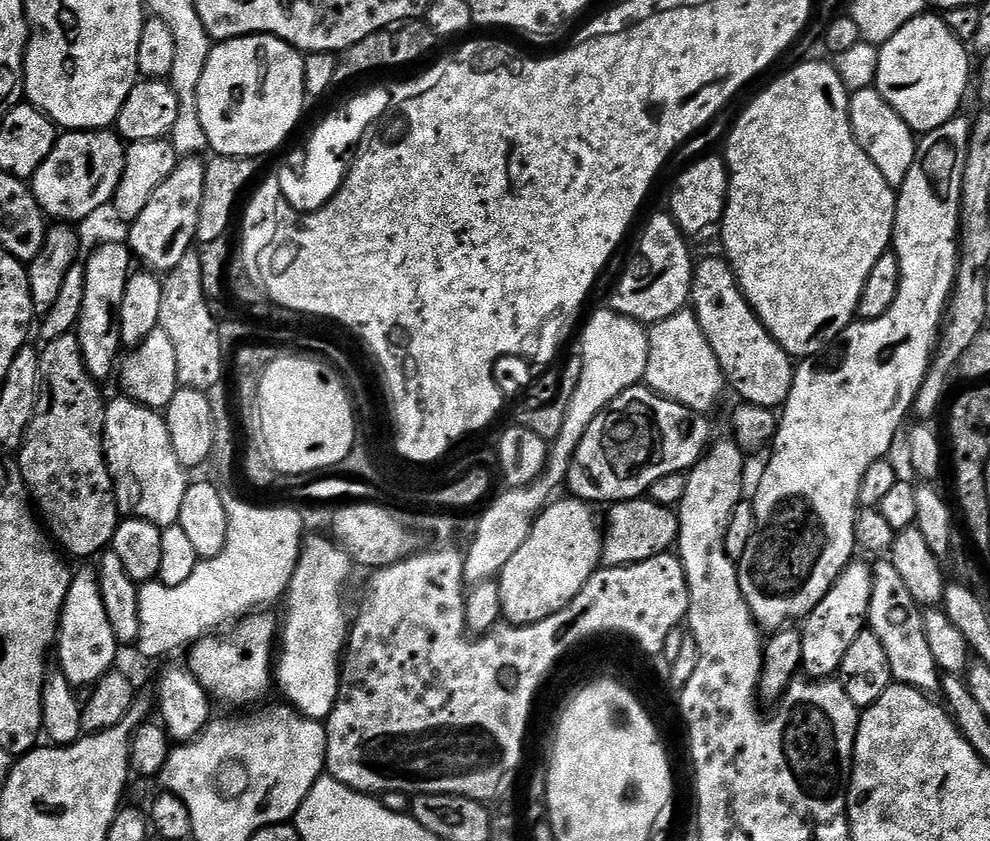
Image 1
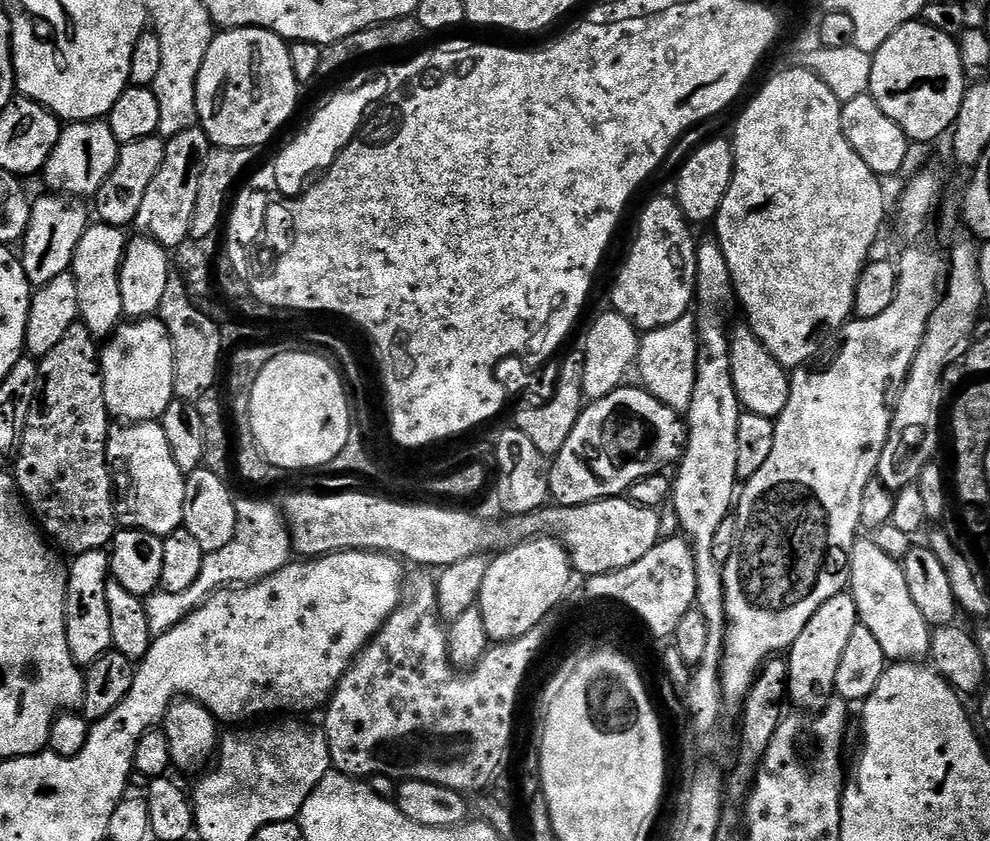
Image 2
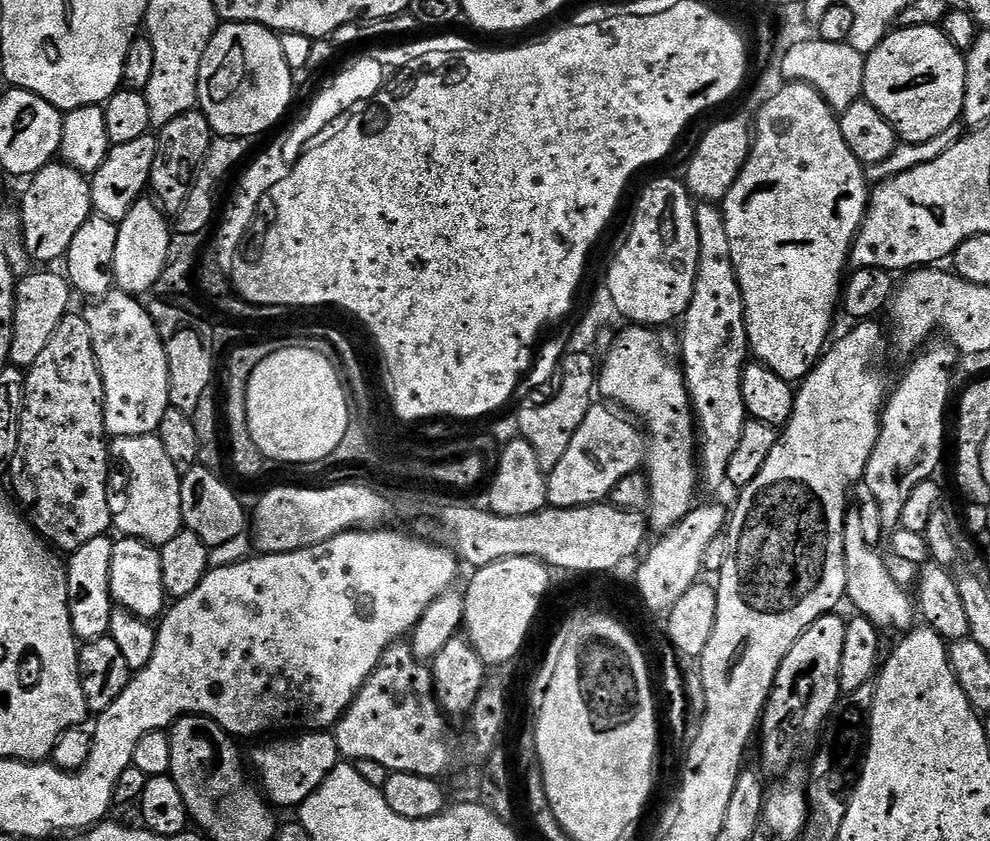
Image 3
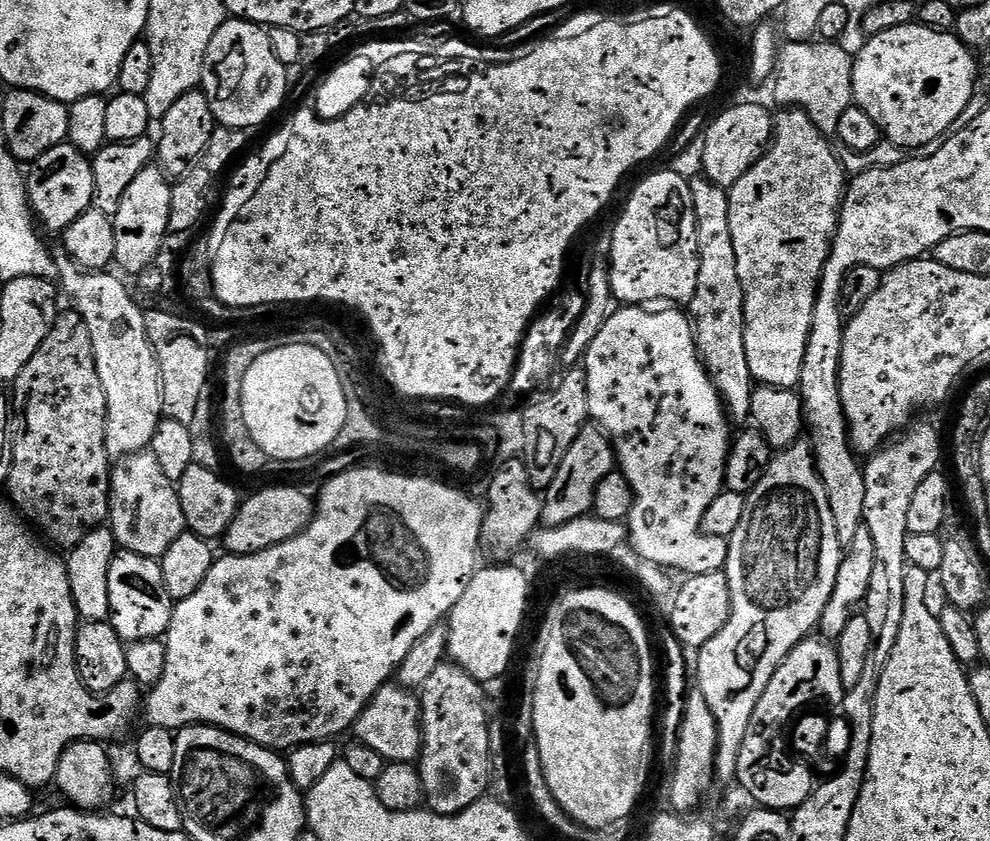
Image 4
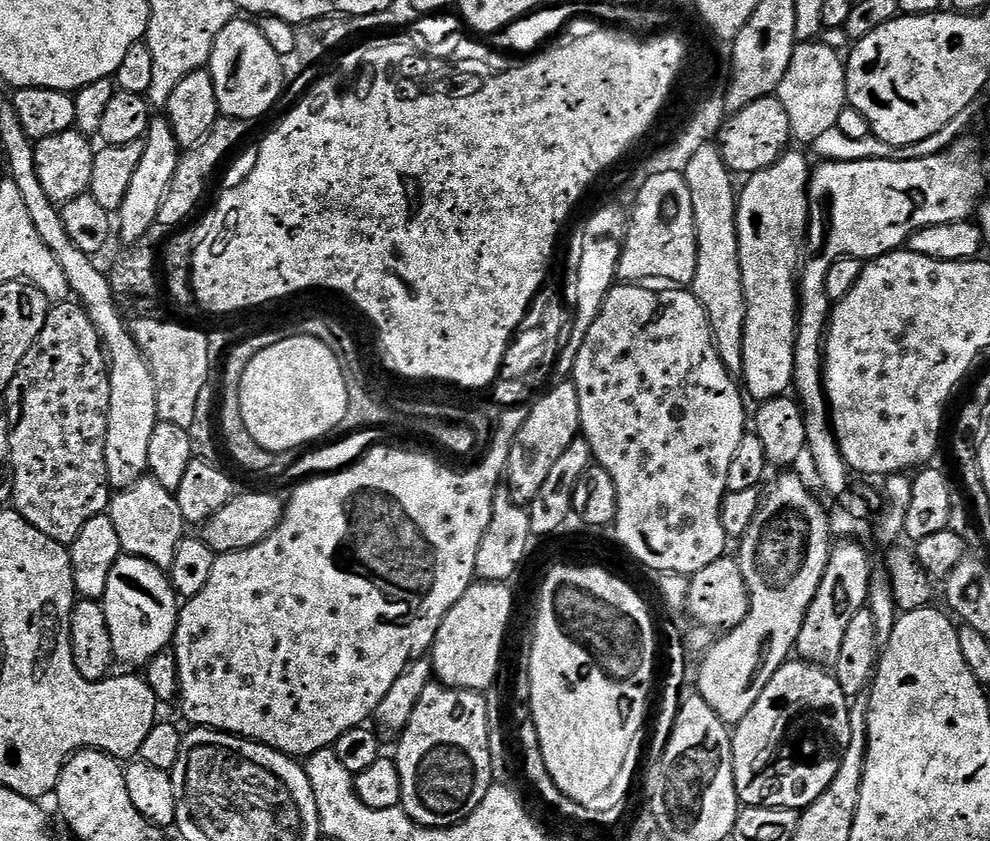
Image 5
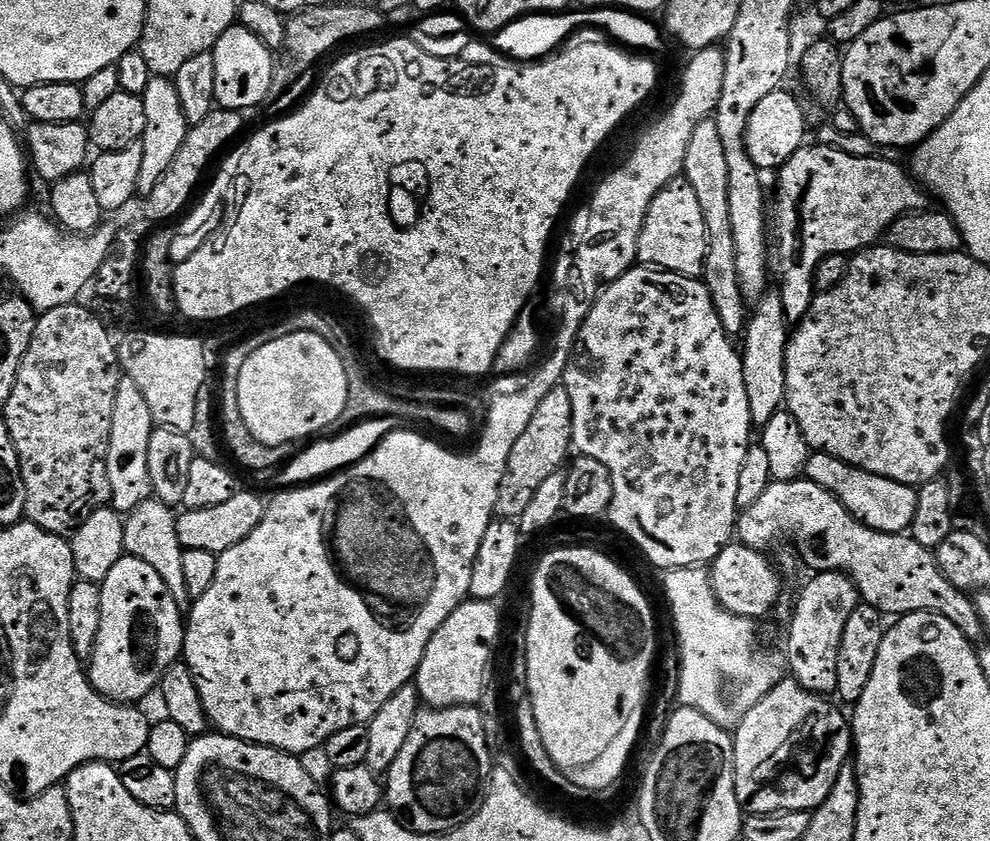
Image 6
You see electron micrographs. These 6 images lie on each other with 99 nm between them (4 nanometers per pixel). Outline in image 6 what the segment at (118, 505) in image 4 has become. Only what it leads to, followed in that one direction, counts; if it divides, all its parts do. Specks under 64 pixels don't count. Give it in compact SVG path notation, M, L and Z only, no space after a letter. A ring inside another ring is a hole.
M155 498L142 502L124 516L124 551L127 555L136 556L142 562L147 562L166 582L166 590L174 598L181 610L187 609L190 597L186 590L186 577L182 567L184 547L178 542L177 513L169 505Z

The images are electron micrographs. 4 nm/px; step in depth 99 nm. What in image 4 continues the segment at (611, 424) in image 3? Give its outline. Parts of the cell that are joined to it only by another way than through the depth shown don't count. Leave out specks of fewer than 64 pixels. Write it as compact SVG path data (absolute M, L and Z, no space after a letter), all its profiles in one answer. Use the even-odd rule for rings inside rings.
M585 426L574 438L574 446L562 458L562 466L558 466L558 474L554 474L554 482L543 489L540 514L543 523L550 528L557 528L566 522L574 522L578 518L592 512L594 490L598 490L598 482L606 478L606 474L617 471L616 449L599 426Z

